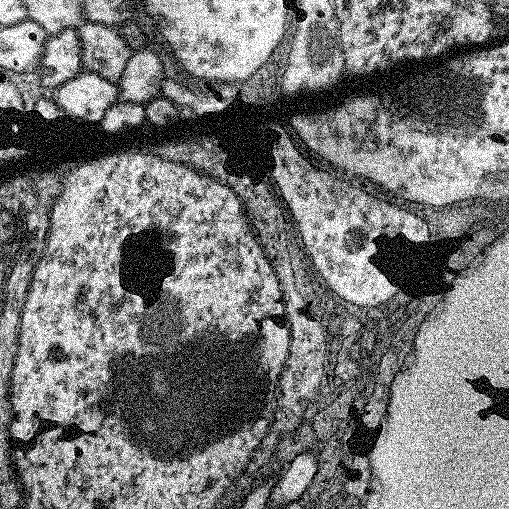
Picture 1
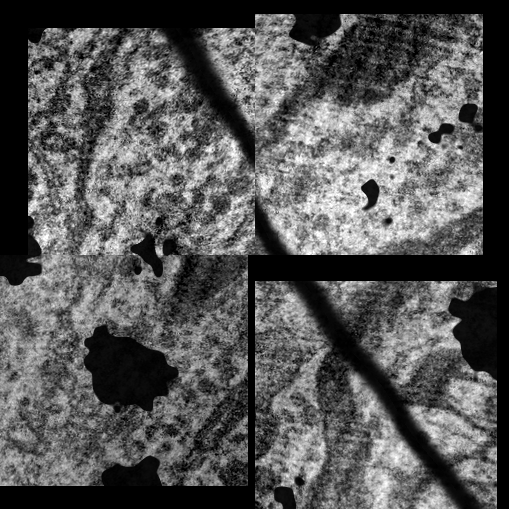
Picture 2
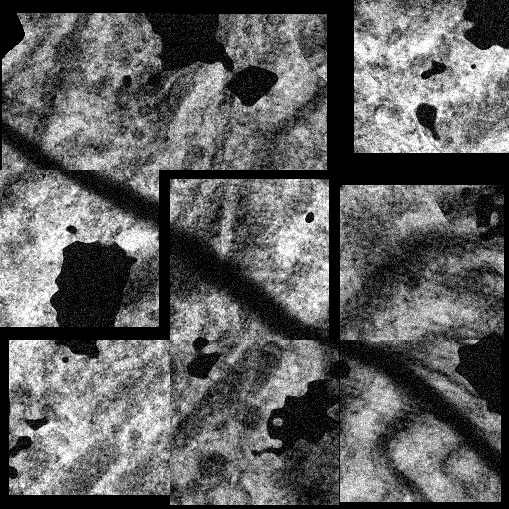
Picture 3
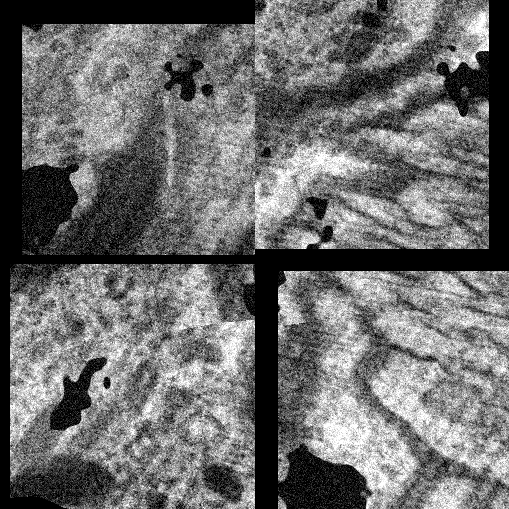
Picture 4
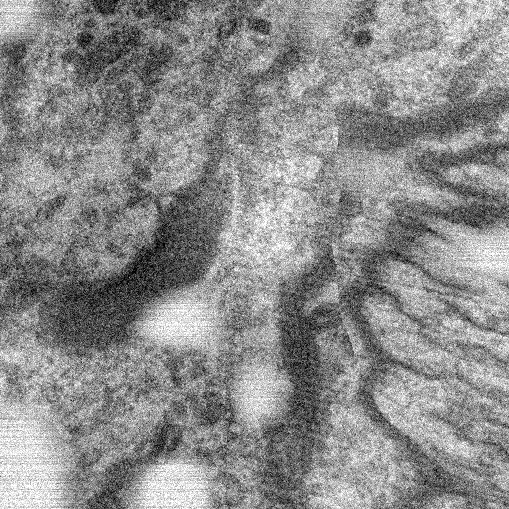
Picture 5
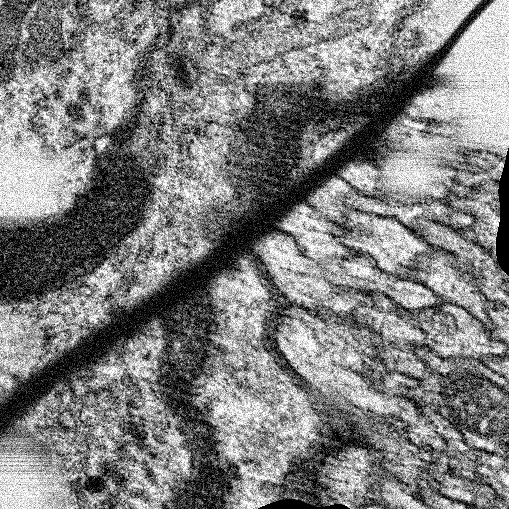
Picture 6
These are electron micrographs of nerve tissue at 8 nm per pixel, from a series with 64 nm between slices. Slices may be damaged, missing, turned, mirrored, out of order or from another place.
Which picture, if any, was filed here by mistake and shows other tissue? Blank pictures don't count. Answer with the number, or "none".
1

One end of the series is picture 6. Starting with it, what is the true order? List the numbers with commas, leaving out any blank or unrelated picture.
6, 5, 4, 3, 2

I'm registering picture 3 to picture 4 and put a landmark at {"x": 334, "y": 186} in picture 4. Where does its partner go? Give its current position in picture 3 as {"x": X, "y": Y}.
{"x": 434, "y": 332}

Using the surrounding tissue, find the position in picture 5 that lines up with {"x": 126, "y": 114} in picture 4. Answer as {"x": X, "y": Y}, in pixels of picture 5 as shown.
{"x": 192, "y": 156}

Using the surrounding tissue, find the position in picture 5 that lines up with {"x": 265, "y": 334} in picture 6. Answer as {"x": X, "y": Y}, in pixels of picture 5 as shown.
{"x": 359, "y": 388}

